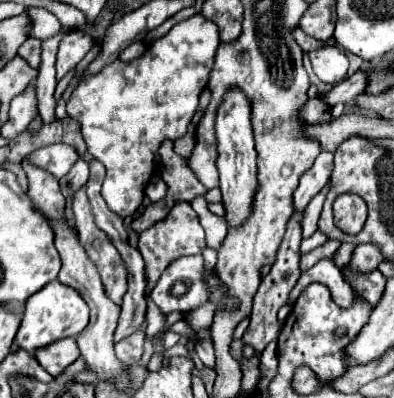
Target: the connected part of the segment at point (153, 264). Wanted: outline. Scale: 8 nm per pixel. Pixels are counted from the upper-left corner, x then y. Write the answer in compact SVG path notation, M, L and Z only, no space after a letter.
M178 202L164 220L156 222L156 226L150 226L138 236L138 250L144 258L144 274L146 278L154 278L154 280L160 280L160 274L176 258L188 256L188 254L202 254L204 248L206 248L204 228L198 220L198 214L192 210L188 202Z

